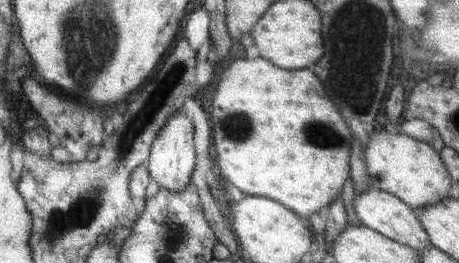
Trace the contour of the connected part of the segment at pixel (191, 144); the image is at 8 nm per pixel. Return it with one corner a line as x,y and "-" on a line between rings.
183,108
165,124
165,128
159,132
155,144
153,144
153,156
149,160
149,168
153,172
153,180
171,192
185,192
189,184
193,182
195,162
199,162
197,146
195,146
195,126
189,112

